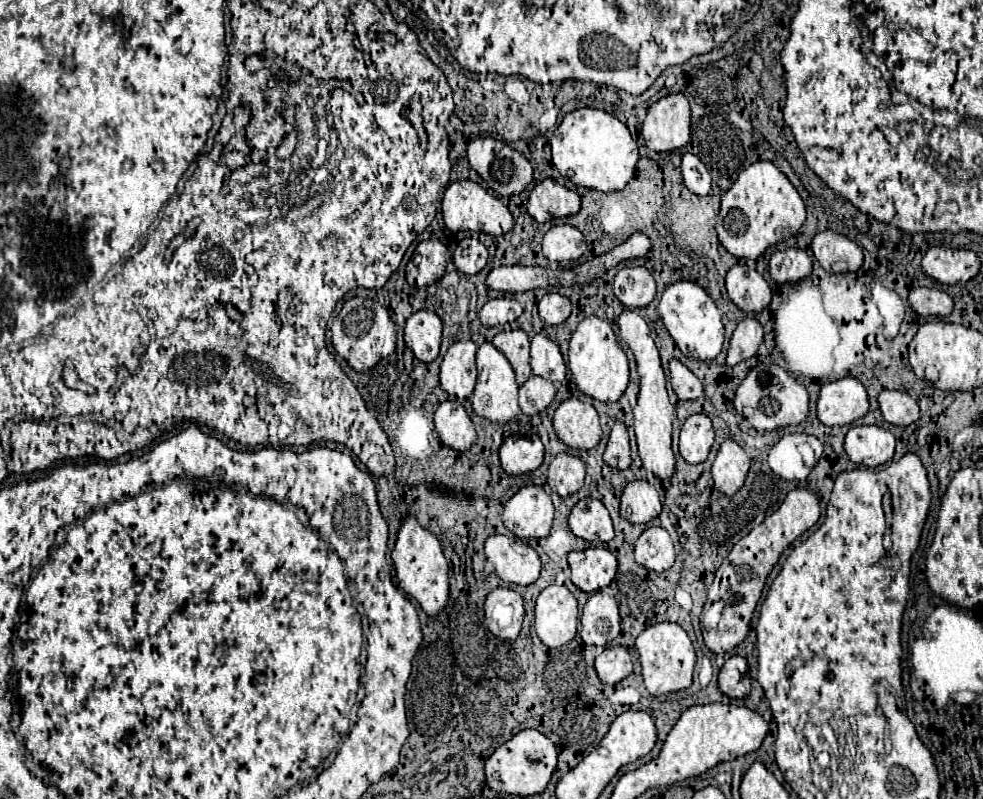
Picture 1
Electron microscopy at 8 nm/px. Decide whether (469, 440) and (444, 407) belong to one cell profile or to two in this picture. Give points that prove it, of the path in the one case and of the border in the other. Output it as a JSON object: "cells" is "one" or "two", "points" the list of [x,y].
{"cells":"one","points":[[468,437],[452,428]]}

